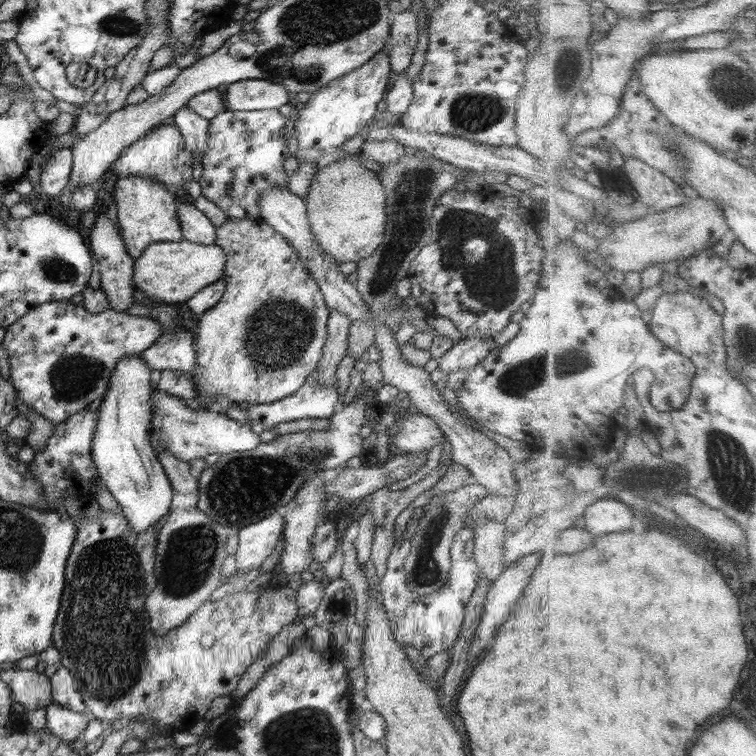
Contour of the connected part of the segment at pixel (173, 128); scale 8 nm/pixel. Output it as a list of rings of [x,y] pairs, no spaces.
[[[170,122],[150,131],[144,138],[137,140],[122,151],[114,162],[111,171],[120,177],[143,176],[152,177],[162,184],[169,186],[184,186],[193,180],[193,154],[186,148],[184,137],[178,127]]]

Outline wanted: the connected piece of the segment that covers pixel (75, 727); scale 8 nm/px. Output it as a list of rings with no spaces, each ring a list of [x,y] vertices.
[[[54,702],[46,707],[46,729],[62,741],[76,741],[85,732],[90,717]]]

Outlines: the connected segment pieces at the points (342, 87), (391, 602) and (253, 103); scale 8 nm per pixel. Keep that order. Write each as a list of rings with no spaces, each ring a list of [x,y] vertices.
[[[390,44],[382,47],[382,50],[378,51],[368,62],[359,66],[356,70],[351,70],[347,75],[330,81],[329,84],[323,86],[320,90],[311,92],[308,101],[303,105],[298,105],[299,119],[295,123],[294,136],[296,136],[301,148],[307,148],[312,150],[312,152],[316,148],[320,148],[325,153],[334,150],[348,139],[356,136],[364,124],[376,118],[378,113],[376,105],[384,100],[384,94],[388,90],[391,70],[389,63],[390,49]]]
[[[470,527],[460,529],[452,543],[453,566],[449,570],[449,581],[440,590],[425,595],[412,592],[405,581],[403,563],[410,552],[411,540],[397,541],[393,546],[387,562],[387,574],[377,580],[375,585],[380,593],[380,601],[386,611],[386,616],[392,622],[394,638],[402,646],[413,646],[427,658],[452,649],[456,644],[462,624],[464,624],[464,608],[479,581],[479,566],[473,551],[474,537]]]
[[[254,79],[240,82],[233,82],[228,85],[226,90],[226,104],[230,110],[251,111],[251,110],[274,110],[284,106],[284,104],[293,103],[288,98],[288,91],[284,85],[269,80]]]

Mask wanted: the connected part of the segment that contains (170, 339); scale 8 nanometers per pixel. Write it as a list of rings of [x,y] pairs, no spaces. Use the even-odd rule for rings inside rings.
[[[176,329],[158,337],[140,356],[152,371],[178,370],[192,376],[197,357],[193,348],[194,339],[188,330]]]

